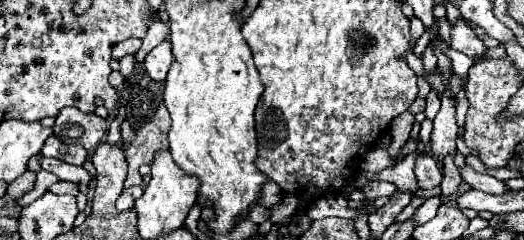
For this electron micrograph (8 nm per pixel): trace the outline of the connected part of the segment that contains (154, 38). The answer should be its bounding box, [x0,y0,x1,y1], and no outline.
[135,16,169,68]

